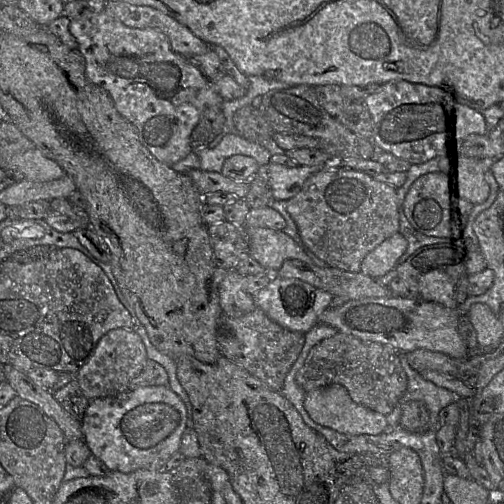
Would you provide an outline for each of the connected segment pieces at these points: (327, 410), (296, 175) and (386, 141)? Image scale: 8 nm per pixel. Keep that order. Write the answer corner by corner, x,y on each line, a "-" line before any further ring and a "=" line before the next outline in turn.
332,384
306,392
303,405
305,411
315,423
342,434
377,435
384,432
387,427
385,415
355,403
350,398
347,390
339,384
=
269,163
261,165
255,177
259,177
267,182
274,199
287,201
298,194
310,176
321,171
325,166
287,167
281,164
=
391,81
380,85
361,102
370,115
375,148
411,165
425,163
471,136
492,130
481,111
423,84

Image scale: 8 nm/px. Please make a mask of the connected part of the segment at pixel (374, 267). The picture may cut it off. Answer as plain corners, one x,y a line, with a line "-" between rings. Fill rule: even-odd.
397,232
380,242
364,257
359,272
371,278
382,277
394,269
406,249
406,240

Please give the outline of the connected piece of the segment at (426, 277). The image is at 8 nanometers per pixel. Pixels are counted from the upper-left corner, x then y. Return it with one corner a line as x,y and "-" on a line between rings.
429,271
419,277
419,298
438,305
456,309
452,287
447,278
438,271

